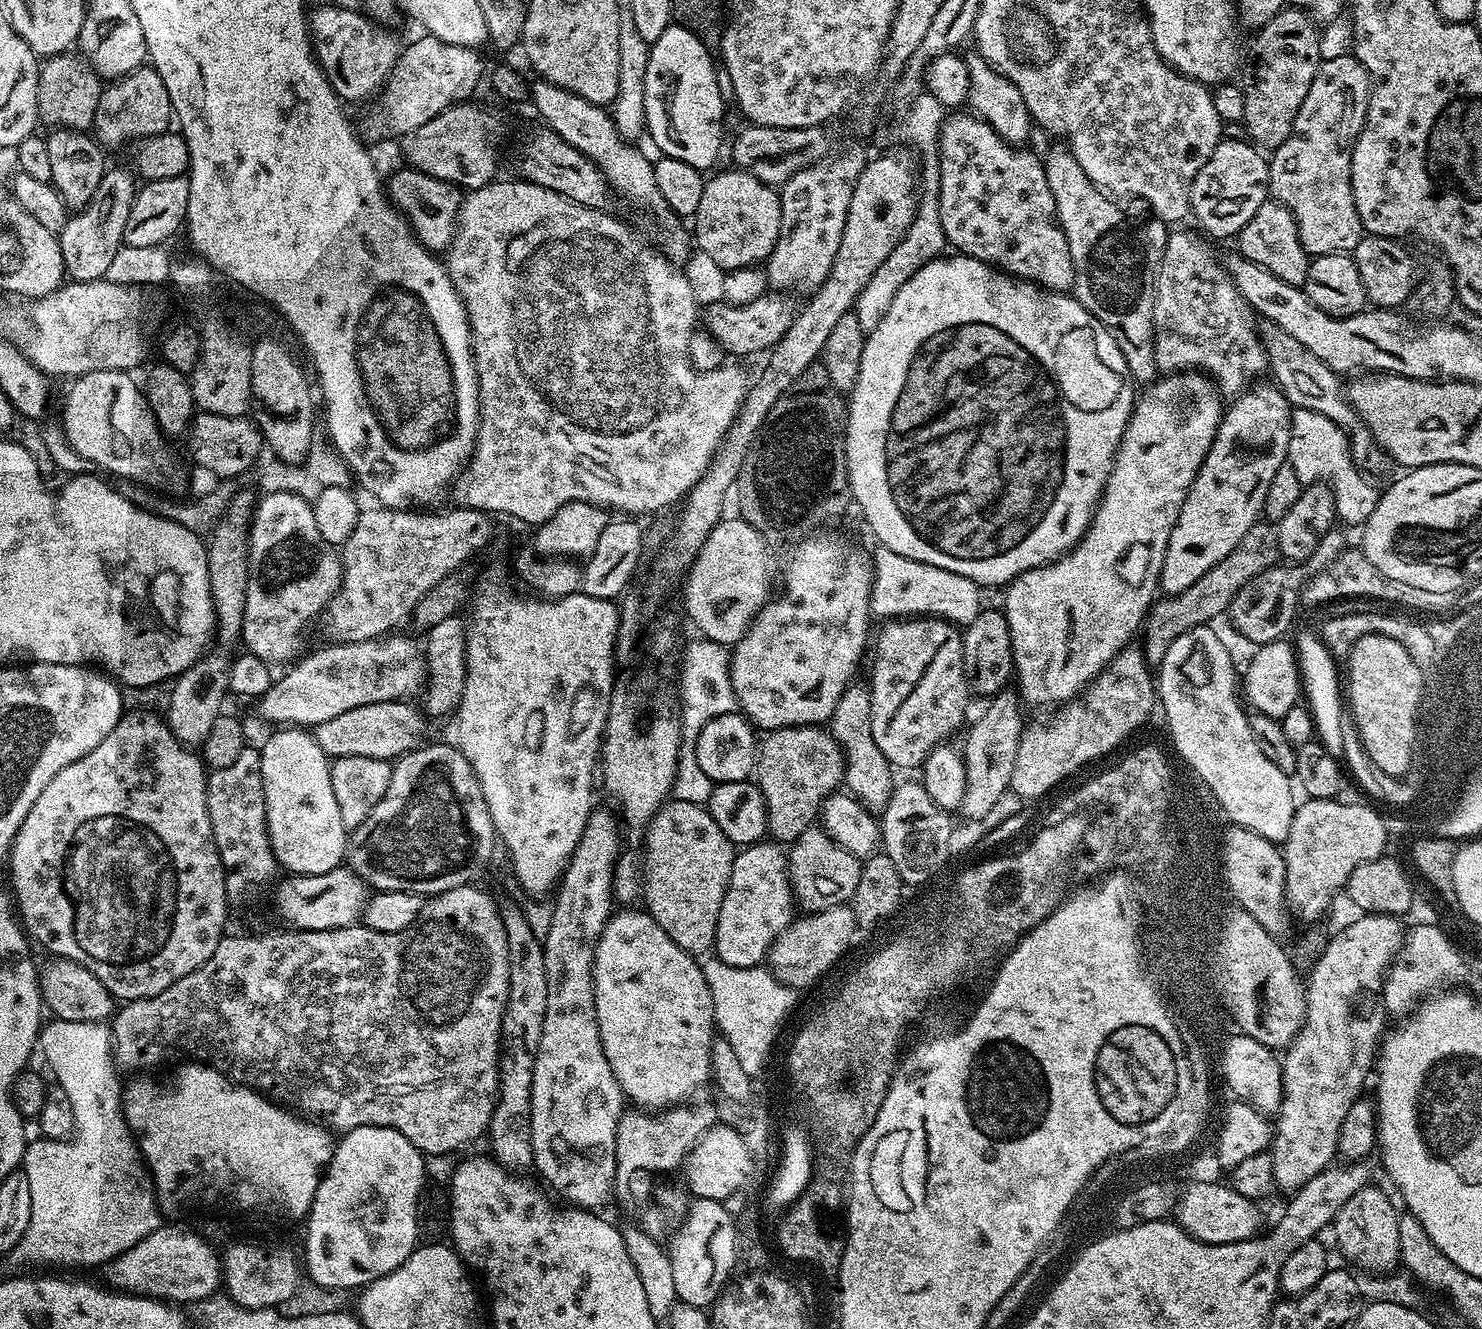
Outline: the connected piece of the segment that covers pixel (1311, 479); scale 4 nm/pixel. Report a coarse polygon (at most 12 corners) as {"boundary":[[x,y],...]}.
{"boundary":[[1293,407],[1287,463],[1328,483],[1339,521],[1362,526],[1379,489],[1345,430]]}

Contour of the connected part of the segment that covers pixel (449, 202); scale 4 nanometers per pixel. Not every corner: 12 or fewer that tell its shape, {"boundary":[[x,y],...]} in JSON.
{"boundary":[[403,166],[386,191],[418,242],[447,253],[462,192]]}

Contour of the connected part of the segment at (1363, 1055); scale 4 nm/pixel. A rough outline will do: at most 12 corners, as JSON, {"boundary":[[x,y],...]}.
{"boundary":[[1357,915],[1306,976],[1282,1056],[1273,1185],[1337,1159],[1386,1013],[1395,916]]}

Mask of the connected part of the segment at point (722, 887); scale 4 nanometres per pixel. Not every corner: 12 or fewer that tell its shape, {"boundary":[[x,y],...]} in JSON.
{"boundary":[[672,798],[642,833],[642,904],[682,950],[716,943],[734,845]]}

